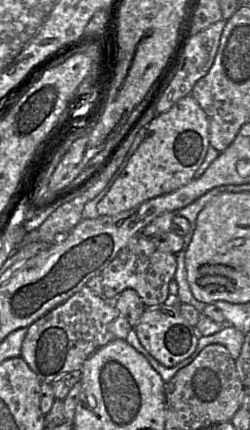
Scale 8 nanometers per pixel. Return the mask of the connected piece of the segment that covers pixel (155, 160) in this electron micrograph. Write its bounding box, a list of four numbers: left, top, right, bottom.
[97,95,209,215]

